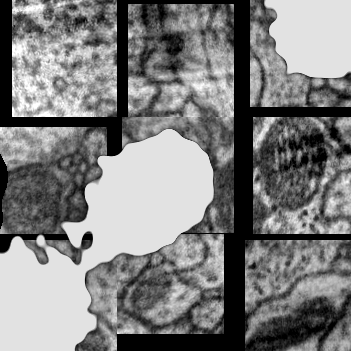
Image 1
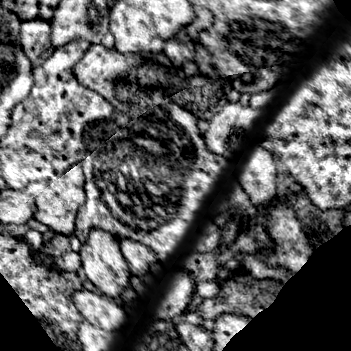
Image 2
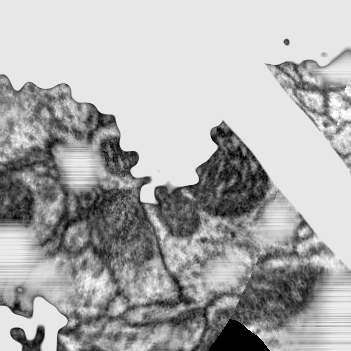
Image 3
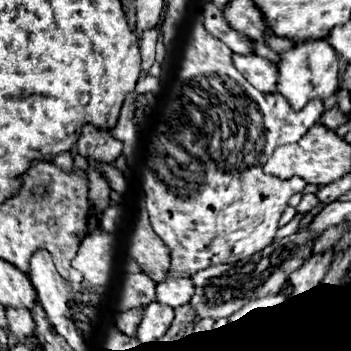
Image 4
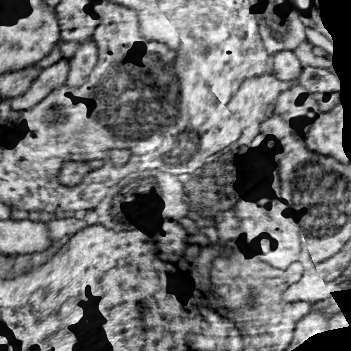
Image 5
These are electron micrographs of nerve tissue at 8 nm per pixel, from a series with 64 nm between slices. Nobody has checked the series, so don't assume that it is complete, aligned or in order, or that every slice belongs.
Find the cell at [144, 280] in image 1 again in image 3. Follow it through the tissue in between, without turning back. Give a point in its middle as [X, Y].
[134, 347]

